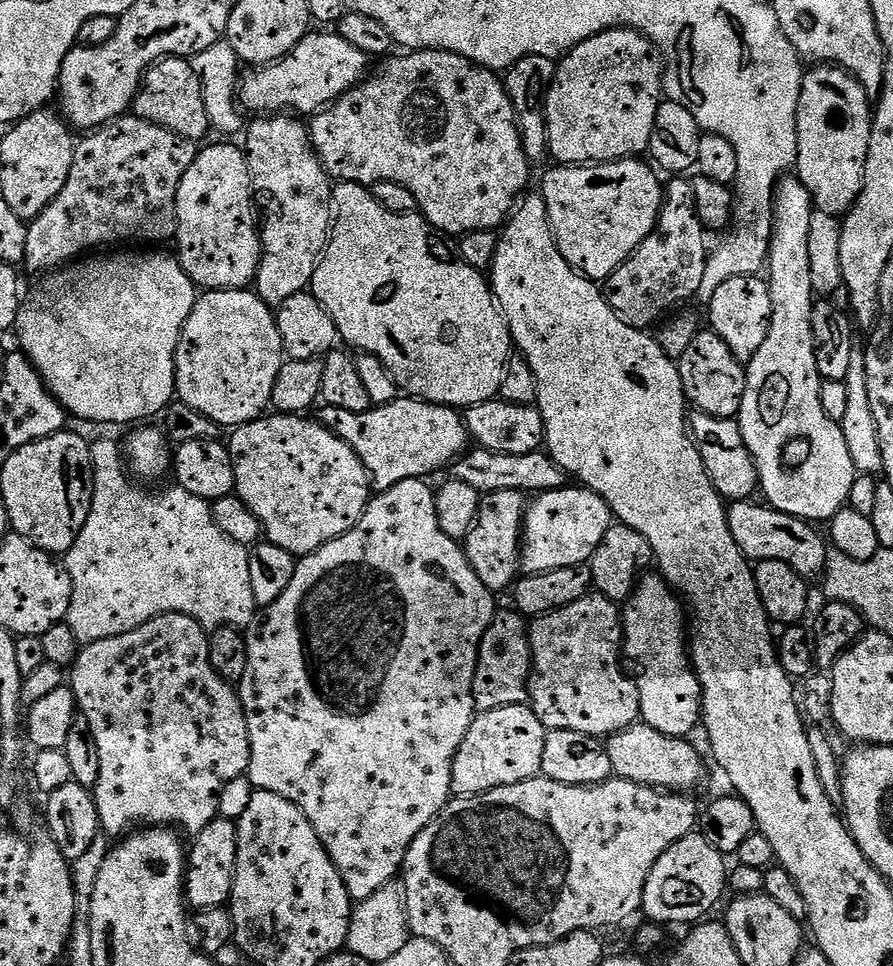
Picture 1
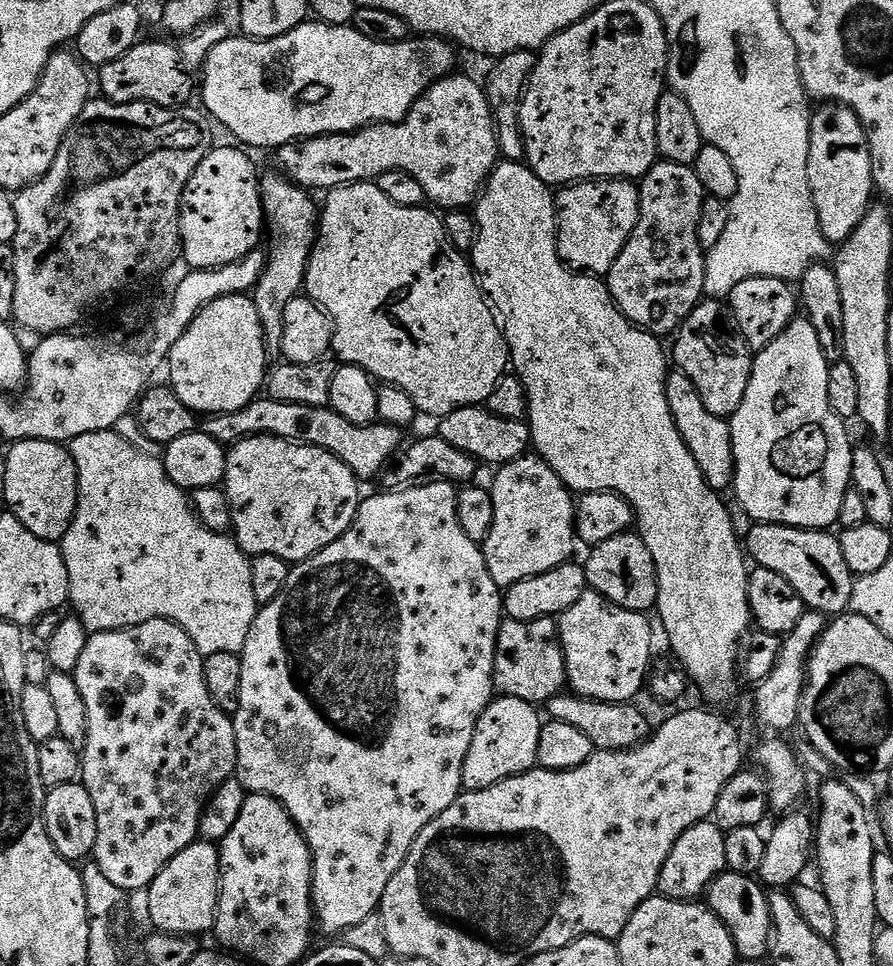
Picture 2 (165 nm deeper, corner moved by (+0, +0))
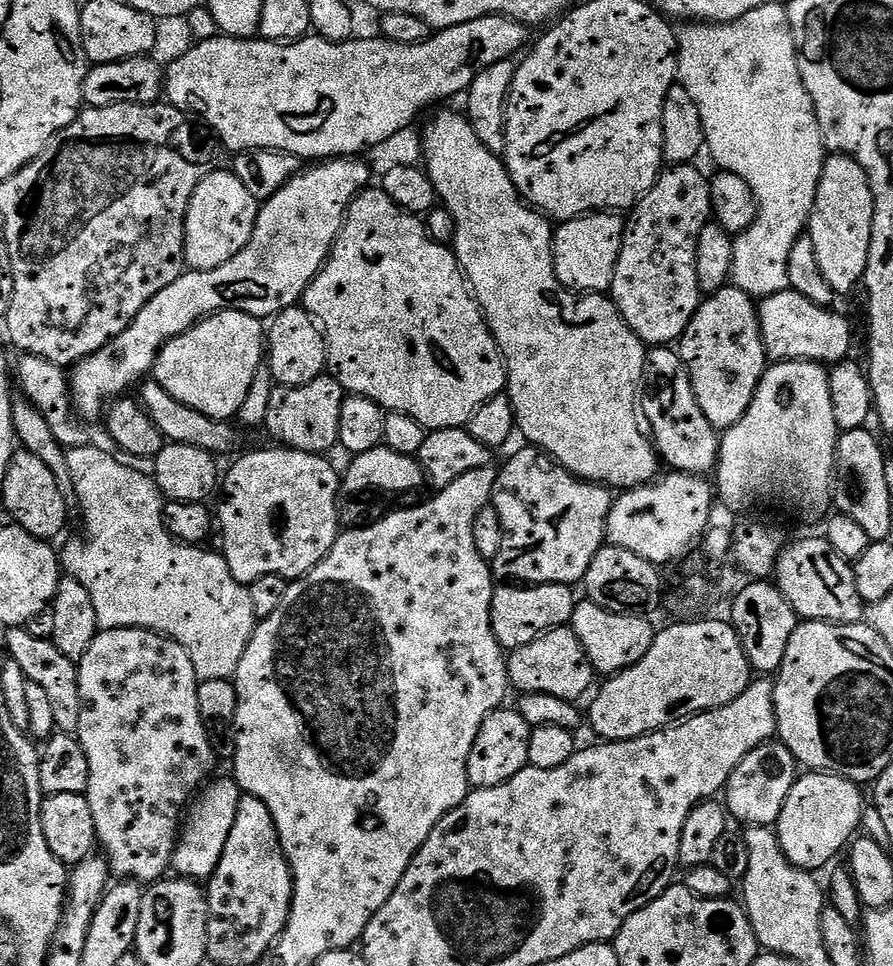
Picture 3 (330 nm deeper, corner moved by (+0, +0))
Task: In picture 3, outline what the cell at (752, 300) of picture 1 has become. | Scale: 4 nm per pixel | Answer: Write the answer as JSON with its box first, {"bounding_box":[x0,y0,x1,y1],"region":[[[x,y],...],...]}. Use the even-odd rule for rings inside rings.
{"bounding_box":[759,292,852,366],"region":[[[779,292],[759,301],[760,333],[769,361],[811,360],[831,366],[849,359],[852,348],[852,324],[844,316],[802,298],[802,294]]]}

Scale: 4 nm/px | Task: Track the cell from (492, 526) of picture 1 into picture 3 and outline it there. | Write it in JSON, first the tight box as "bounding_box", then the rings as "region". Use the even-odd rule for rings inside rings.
{"bounding_box":[490,446,613,586],"region":[[[524,446],[521,452],[516,452],[496,473],[496,485],[492,491],[491,507],[498,510],[498,514],[502,518],[502,526],[504,527],[504,537],[502,538],[502,550],[498,550],[498,554],[492,561],[490,567],[494,573],[495,579],[500,582],[523,582],[525,585],[533,584],[567,584],[576,586],[581,583],[586,574],[586,570],[590,566],[590,562],[594,562],[594,554],[598,554],[598,550],[605,547],[606,533],[608,531],[608,515],[612,509],[613,493],[609,491],[605,485],[593,484],[586,480],[581,480],[567,472],[561,464],[556,463],[546,452],[540,451],[535,446]]]}

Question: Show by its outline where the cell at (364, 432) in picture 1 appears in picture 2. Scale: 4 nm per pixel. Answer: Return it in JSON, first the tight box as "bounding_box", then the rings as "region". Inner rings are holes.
{"bounding_box":[202,398,402,482],"region":[[[257,398],[238,412],[231,412],[226,416],[208,416],[205,421],[205,424],[204,421],[202,424],[202,431],[225,446],[231,446],[255,436],[273,436],[291,444],[326,450],[334,454],[334,458],[350,466],[350,470],[361,482],[372,480],[375,476],[377,479],[402,448],[401,429],[389,424],[377,422],[366,426],[354,426],[346,422],[342,414],[338,414],[327,406],[323,408],[298,406],[271,398]]]}

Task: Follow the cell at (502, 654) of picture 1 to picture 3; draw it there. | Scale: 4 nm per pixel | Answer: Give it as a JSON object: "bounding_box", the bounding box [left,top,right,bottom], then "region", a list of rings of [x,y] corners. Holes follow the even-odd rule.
{"bounding_box":[507,627,594,702],"region":[[[571,627],[552,628],[534,642],[511,649],[507,662],[508,682],[515,691],[517,688],[517,693],[550,694],[573,702],[580,702],[584,695],[589,695],[588,687],[592,684],[594,669]]]}

